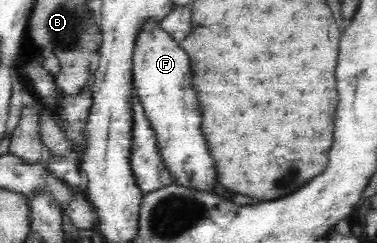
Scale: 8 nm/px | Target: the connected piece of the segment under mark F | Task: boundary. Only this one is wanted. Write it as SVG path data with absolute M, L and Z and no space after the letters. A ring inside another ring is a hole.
M146 18L140 22L140 28L136 33L133 44L133 55L131 60L132 84L137 88L138 95L141 96L146 115L152 121L152 127L158 135L158 145L160 153L164 155L170 171L176 177L176 183L188 187L198 187L206 191L212 191L215 182L215 172L211 164L210 156L206 154L206 144L202 144L202 134L200 134L200 106L196 100L196 94L192 90L190 82L190 60L188 51L182 48L181 43L176 41L165 28L161 26L159 20Z

